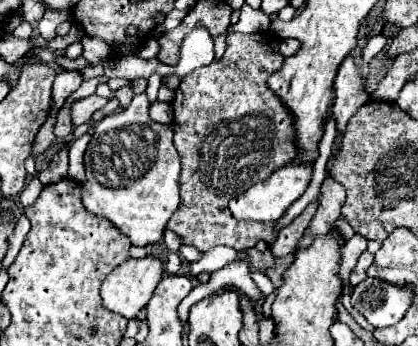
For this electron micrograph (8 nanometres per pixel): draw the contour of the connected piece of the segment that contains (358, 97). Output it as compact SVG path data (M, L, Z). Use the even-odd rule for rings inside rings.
M346 56L346 60L340 64L336 82L334 82L334 106L332 116L336 118L336 132L338 136L344 136L346 124L354 112L368 102L368 92L362 86L362 78L354 66L352 56Z

